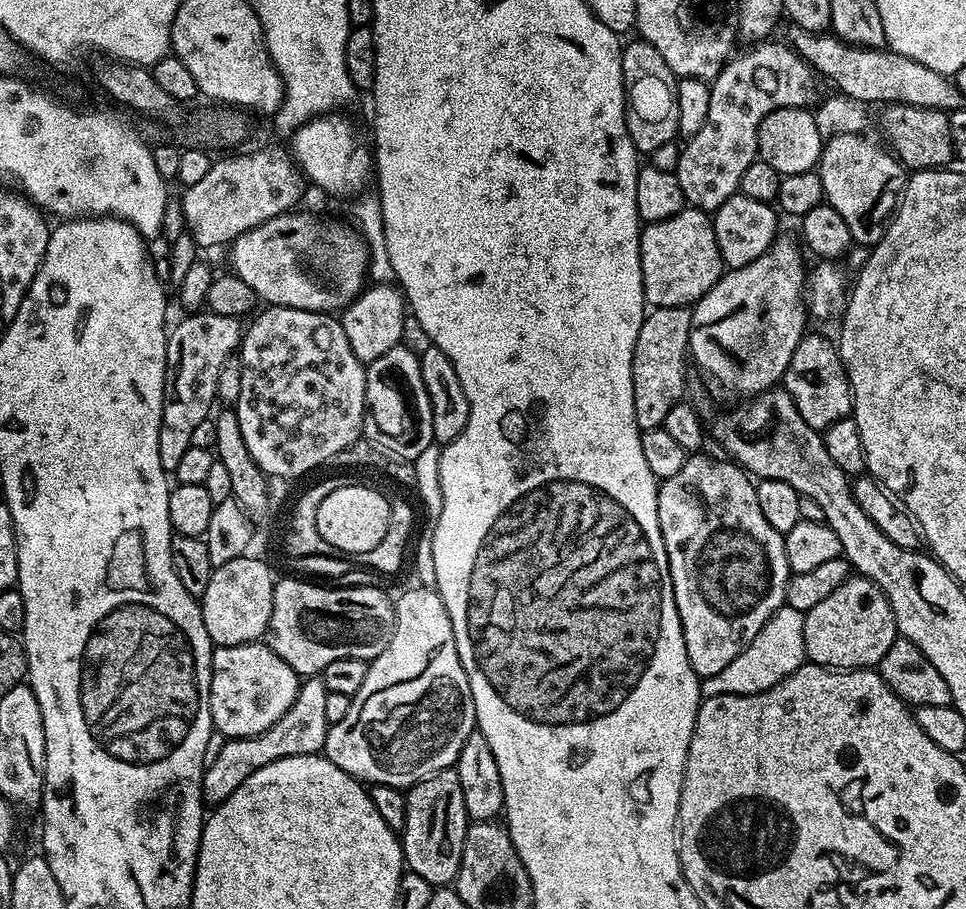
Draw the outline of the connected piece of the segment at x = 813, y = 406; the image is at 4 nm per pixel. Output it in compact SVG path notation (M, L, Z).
M805 335L803 340L798 342L794 350L794 358L790 358L790 366L784 372L782 381L783 391L790 394L794 406L798 406L798 414L806 418L811 428L823 430L829 428L834 422L845 419L852 410L852 387L848 385L848 375L844 369L844 363L840 357L839 347L832 344L824 336Z

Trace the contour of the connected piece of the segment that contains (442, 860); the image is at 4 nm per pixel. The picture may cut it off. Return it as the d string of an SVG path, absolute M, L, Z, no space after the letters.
M455 770L435 772L425 780L419 780L406 792L406 822L402 833L404 863L407 871L418 874L418 878L426 878L433 886L448 886L455 881L462 862L462 846L468 833L469 819L466 814L466 802L462 802L462 786L458 782Z

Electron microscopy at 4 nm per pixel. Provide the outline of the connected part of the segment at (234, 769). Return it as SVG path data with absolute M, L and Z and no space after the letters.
M319 675L307 677L301 683L296 701L292 703L290 710L286 710L286 714L282 714L282 718L278 718L274 726L262 730L262 734L225 739L218 759L204 770L205 805L215 806L230 798L230 794L234 794L234 790L238 790L238 786L242 786L242 782L246 782L246 778L254 774L254 770L262 770L262 766L270 766L270 762L323 753L326 734L330 727L326 722L328 693Z

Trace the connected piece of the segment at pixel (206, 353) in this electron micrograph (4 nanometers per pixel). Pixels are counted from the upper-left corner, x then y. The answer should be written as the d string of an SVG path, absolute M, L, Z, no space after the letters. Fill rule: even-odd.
M207 310L188 314L188 317L168 333L168 369L164 375L164 409L162 426L158 434L158 454L164 471L175 473L182 454L192 447L190 434L198 422L209 419L212 404L217 403L216 387L222 366L239 349L242 339L242 324L237 317L219 316Z

